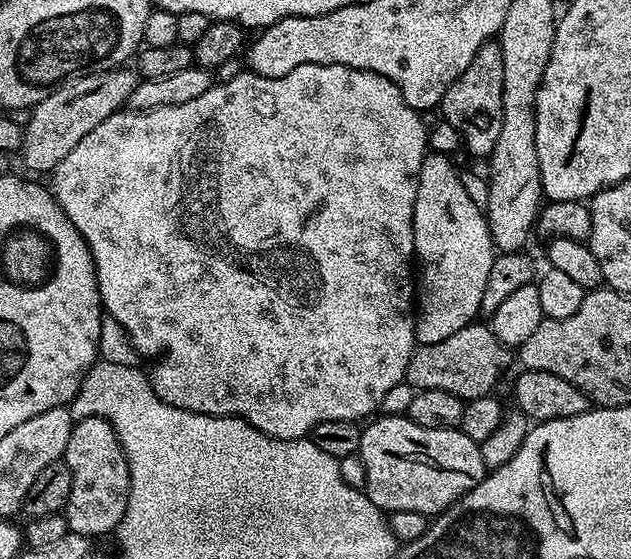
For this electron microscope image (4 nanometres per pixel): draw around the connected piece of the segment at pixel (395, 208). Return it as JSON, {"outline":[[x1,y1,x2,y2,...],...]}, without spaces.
{"outline":[[302,64,297,70,289,70,281,78,258,76,255,72,244,70,233,82,228,84,212,83,201,98,193,98,193,102,181,102,177,106,161,106,137,112,134,110,120,110,115,112,101,126,89,130,65,158,55,168,50,177,50,187,56,202,62,206,63,213,77,226,81,238,91,251,95,263,95,277,99,287,99,298,105,309,106,315,117,318,121,326,127,331,127,336,133,346,139,351,140,357,151,359,149,379,153,390,162,400,169,402,169,406,177,406,181,410,189,410,197,414,210,416,240,416,249,421,257,430,269,434,273,438,282,440,301,440,316,428,321,422,337,422,338,420,362,421,362,416,370,417,376,411,375,407,394,390,400,383,404,383,409,366,409,358,415,352,417,341,415,338,415,313,417,311,417,280,413,275,413,265,416,263,415,243,413,242,413,206,417,198,417,182,423,160,429,155,427,143,428,125,423,125,424,117,416,112,409,102,405,102,403,91,400,90,389,78,381,74,373,74,365,70,357,70,340,64]]}

